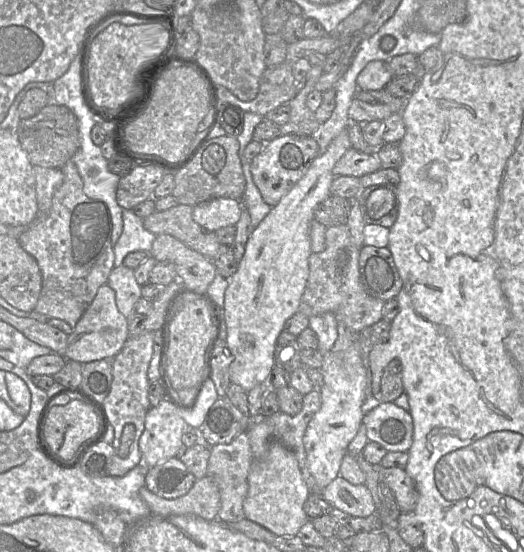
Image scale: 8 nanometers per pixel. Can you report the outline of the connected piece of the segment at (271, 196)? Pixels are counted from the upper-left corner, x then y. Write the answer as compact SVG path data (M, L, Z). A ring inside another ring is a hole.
M280 135L264 144L264 148L250 163L252 179L264 202L274 207L305 175L313 160L319 156L315 136Z

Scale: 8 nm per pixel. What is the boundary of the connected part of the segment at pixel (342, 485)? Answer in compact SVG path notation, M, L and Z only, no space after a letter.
M340 475L321 490L321 494L334 508L352 517L368 517L375 513L375 504L367 486L353 485Z

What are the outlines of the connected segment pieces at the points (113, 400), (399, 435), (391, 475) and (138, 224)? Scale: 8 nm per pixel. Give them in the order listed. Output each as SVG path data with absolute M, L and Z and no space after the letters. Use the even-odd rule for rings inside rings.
M154 332L142 333L137 337L129 337L122 350L112 359L112 384L109 395L103 401L110 425L114 428L114 456L110 467L112 477L122 477L134 467L142 463L139 440L145 429L145 417L151 408L149 401L148 368L154 351Z
M386 402L364 416L368 440L381 444L387 451L408 452L413 443L413 418L409 411Z
M378 467L380 481L385 482L393 491L399 509L402 513L415 509L418 491L415 482L405 469Z
M131 209L122 210L122 236L114 245L116 267L123 265L126 256L134 251L150 253L156 235L146 230L143 219Z

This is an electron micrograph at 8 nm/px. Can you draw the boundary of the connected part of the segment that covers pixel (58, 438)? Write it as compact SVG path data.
M74 400L50 411L45 437L54 452L67 461L73 461L79 449L96 436L102 426L101 418L90 405Z

